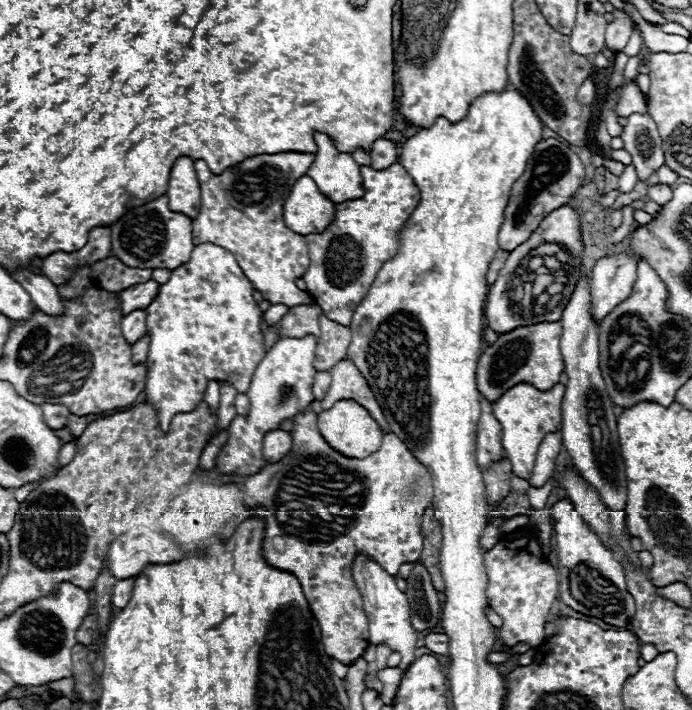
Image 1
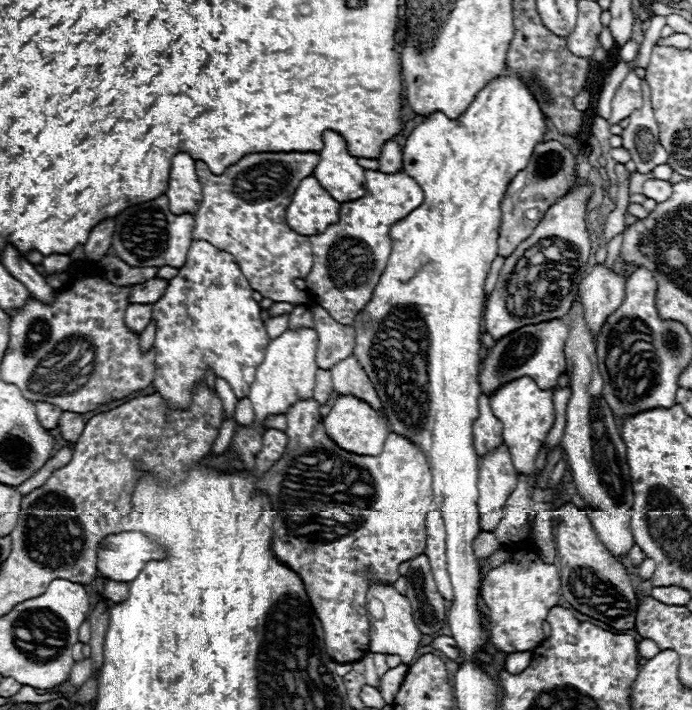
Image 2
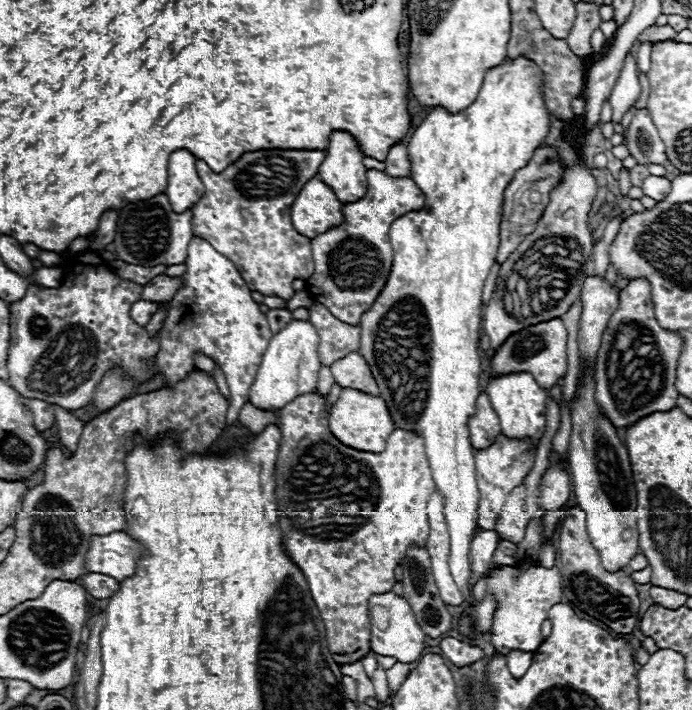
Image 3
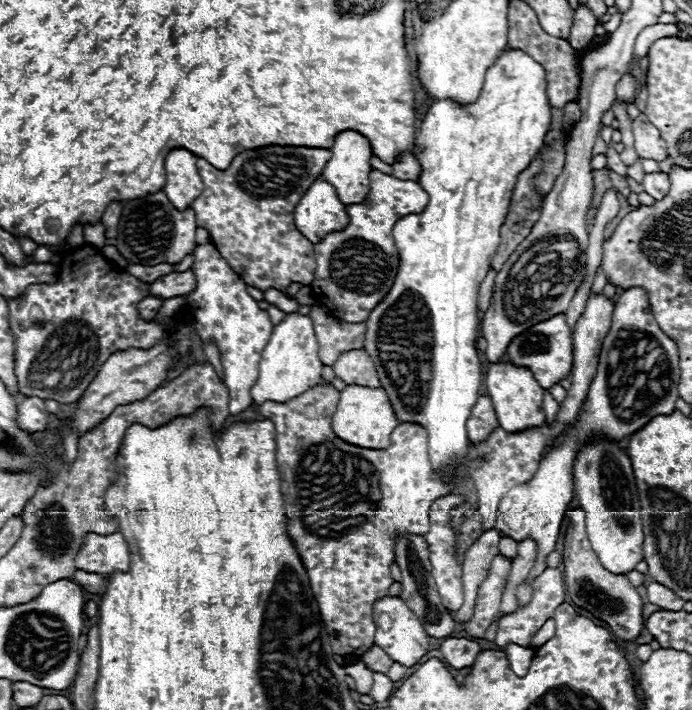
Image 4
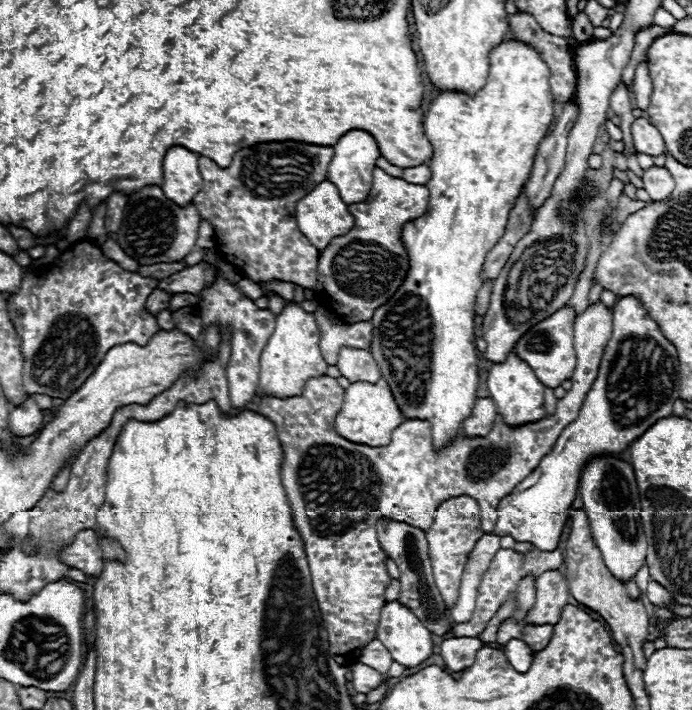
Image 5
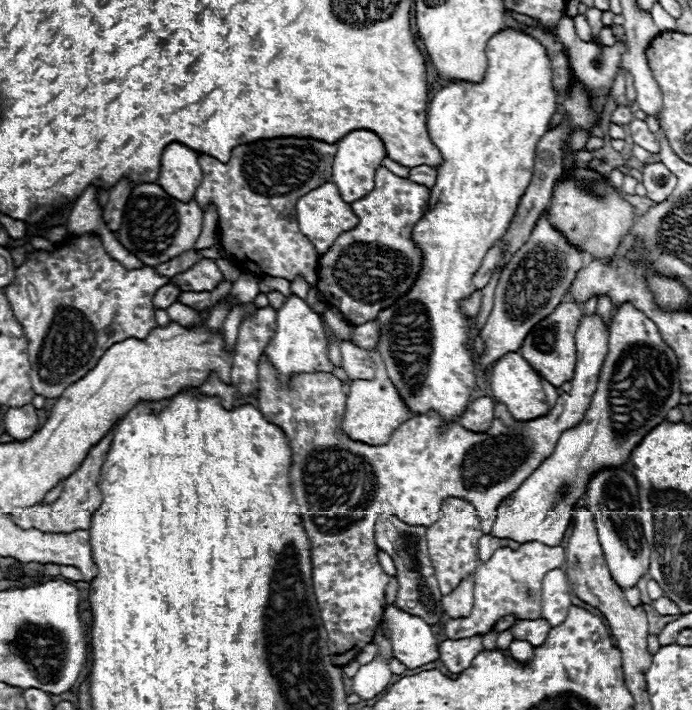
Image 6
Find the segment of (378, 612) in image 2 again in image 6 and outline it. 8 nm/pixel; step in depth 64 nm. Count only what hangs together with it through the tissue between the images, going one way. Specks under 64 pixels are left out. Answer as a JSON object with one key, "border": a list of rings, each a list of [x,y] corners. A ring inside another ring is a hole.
{"border":[[[390,604],[384,608],[382,624],[384,636],[392,644],[392,656],[406,668],[418,668],[422,664],[434,662],[440,656],[436,638],[422,618]]]}

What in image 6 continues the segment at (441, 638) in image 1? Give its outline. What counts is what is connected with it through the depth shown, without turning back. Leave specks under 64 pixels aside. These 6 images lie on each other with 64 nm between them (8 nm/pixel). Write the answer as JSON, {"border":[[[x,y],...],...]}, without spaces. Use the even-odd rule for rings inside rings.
{"border":[[[470,636],[470,638],[460,638],[460,640],[448,638],[438,646],[440,660],[454,674],[460,674],[462,670],[466,670],[472,664],[472,660],[480,654],[480,650],[482,650],[480,636]]]}

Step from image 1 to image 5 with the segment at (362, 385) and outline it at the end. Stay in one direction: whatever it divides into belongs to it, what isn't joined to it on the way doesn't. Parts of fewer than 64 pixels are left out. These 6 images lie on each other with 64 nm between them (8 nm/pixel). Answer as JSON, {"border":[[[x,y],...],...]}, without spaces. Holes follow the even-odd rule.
{"border":[[[342,348],[338,362],[336,362],[340,374],[348,378],[350,382],[378,382],[380,370],[368,350],[356,350],[356,348]]]}

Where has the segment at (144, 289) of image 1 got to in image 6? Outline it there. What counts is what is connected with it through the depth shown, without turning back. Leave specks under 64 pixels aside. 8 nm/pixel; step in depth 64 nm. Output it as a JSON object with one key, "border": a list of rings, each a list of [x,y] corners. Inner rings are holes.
{"border":[[[200,260],[190,270],[176,274],[170,278],[182,292],[210,292],[222,280],[222,272],[214,264],[214,260]]]}

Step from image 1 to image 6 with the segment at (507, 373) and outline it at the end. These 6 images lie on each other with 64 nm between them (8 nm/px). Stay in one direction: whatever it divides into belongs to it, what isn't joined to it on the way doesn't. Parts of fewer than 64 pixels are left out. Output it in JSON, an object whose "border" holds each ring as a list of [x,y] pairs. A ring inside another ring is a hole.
{"border":[[[562,302],[562,306],[558,306],[558,310],[554,310],[554,314],[550,314],[548,318],[538,322],[538,326],[534,326],[530,330],[530,334],[524,338],[524,342],[518,350],[526,358],[526,362],[530,362],[530,366],[534,366],[534,370],[556,388],[574,376],[574,368],[576,368],[574,332],[578,328],[580,318],[582,318],[582,308],[578,304]]]}

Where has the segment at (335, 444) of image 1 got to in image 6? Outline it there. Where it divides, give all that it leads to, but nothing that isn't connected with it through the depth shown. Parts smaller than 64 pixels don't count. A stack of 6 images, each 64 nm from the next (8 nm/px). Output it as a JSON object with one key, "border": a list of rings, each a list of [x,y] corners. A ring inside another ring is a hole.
{"border":[[[372,352],[372,358],[376,360],[378,374],[374,380],[360,380],[358,384],[350,384],[350,392],[346,398],[346,414],[342,418],[342,432],[356,442],[364,442],[370,446],[382,446],[390,440],[392,432],[406,420],[412,418],[412,414],[406,410],[402,398],[398,396],[394,384],[384,372],[384,364],[378,358],[376,352]]]}

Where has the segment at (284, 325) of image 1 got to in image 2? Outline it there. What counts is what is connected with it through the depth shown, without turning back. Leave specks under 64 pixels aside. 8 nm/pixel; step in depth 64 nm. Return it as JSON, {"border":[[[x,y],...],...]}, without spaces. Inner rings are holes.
{"border":[[[296,306],[288,316],[288,328],[300,330],[300,328],[314,328],[314,316],[308,306]]]}

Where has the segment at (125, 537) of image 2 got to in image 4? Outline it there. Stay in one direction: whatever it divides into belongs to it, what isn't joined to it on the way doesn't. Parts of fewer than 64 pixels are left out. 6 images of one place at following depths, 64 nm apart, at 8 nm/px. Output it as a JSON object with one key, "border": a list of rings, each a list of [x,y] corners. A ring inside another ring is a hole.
{"border":[[[90,532],[84,536],[84,544],[76,556],[76,566],[78,570],[94,574],[128,572],[130,570],[128,542],[120,532],[108,536]]]}

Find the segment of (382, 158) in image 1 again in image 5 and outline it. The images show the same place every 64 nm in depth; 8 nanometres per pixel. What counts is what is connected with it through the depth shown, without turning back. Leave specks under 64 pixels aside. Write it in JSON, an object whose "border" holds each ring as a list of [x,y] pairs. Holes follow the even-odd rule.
{"border":[[[418,164],[418,166],[410,166],[410,168],[402,168],[402,178],[406,178],[408,182],[418,182],[418,184],[426,184],[430,180],[430,168],[426,164]]]}

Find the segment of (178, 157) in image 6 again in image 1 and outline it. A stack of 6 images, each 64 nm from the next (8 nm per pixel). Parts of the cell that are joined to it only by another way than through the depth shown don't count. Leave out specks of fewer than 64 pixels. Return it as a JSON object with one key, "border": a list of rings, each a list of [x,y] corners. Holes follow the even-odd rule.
{"border":[[[186,156],[178,158],[170,170],[170,182],[166,190],[170,210],[196,218],[200,212],[200,184],[194,172],[194,162]]]}

